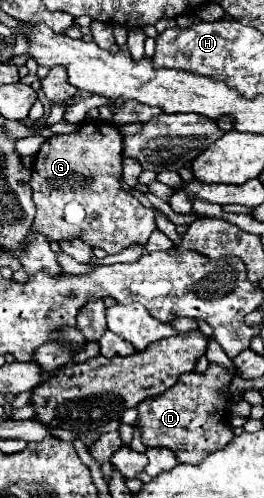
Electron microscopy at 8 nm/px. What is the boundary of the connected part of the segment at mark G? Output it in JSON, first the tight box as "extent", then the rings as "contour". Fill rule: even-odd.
{"extent":[32,123,156,253],"contour":[[[96,123],[96,127],[80,127],[72,135],[54,135],[48,139],[36,155],[32,167],[32,197],[36,203],[36,219],[32,229],[44,233],[50,241],[60,239],[82,239],[90,247],[100,247],[106,253],[120,253],[132,245],[146,245],[152,231],[156,231],[154,213],[144,207],[130,191],[120,187],[122,175],[122,135],[118,127]]]}

